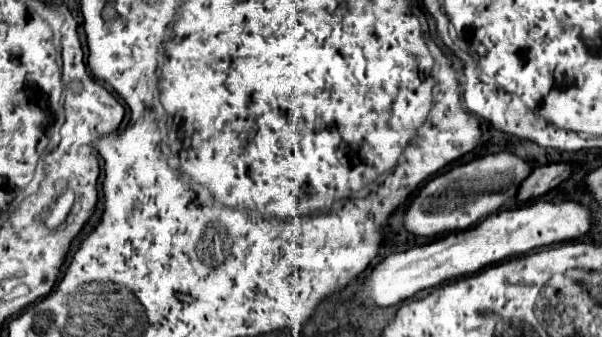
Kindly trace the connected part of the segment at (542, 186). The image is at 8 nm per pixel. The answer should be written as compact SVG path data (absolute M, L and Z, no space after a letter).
M546 164L540 168L534 168L528 178L522 180L518 192L516 192L516 202L526 202L530 198L538 198L558 186L562 180L566 180L572 172L570 164Z

